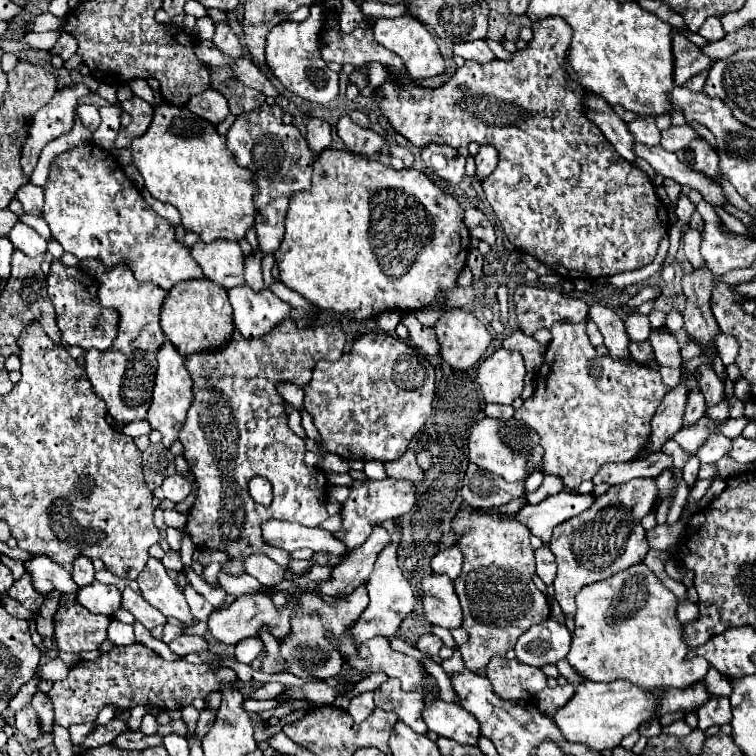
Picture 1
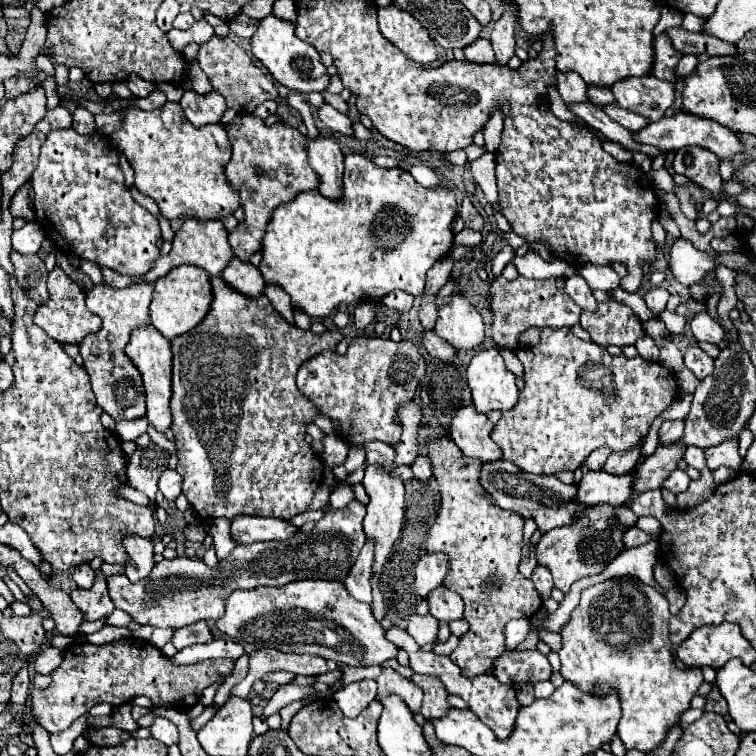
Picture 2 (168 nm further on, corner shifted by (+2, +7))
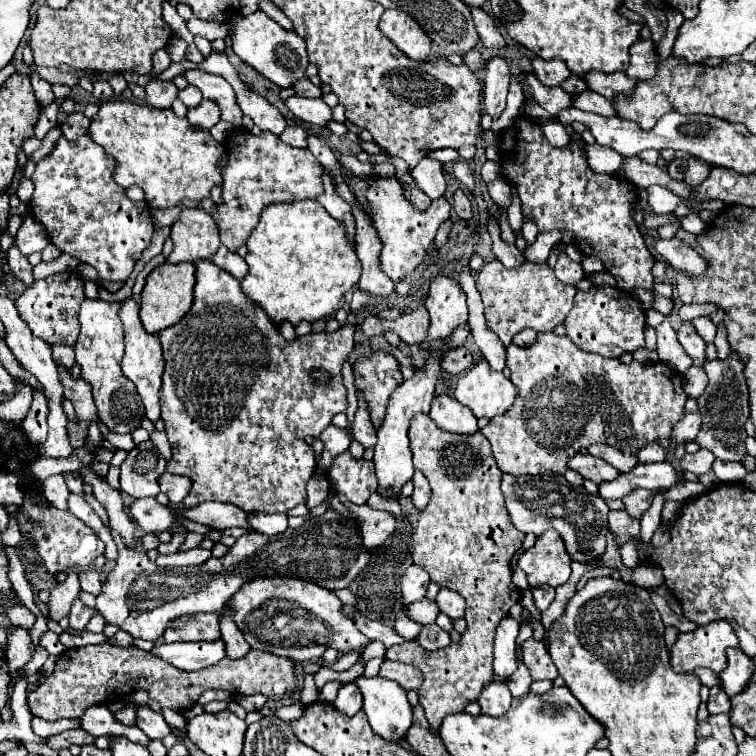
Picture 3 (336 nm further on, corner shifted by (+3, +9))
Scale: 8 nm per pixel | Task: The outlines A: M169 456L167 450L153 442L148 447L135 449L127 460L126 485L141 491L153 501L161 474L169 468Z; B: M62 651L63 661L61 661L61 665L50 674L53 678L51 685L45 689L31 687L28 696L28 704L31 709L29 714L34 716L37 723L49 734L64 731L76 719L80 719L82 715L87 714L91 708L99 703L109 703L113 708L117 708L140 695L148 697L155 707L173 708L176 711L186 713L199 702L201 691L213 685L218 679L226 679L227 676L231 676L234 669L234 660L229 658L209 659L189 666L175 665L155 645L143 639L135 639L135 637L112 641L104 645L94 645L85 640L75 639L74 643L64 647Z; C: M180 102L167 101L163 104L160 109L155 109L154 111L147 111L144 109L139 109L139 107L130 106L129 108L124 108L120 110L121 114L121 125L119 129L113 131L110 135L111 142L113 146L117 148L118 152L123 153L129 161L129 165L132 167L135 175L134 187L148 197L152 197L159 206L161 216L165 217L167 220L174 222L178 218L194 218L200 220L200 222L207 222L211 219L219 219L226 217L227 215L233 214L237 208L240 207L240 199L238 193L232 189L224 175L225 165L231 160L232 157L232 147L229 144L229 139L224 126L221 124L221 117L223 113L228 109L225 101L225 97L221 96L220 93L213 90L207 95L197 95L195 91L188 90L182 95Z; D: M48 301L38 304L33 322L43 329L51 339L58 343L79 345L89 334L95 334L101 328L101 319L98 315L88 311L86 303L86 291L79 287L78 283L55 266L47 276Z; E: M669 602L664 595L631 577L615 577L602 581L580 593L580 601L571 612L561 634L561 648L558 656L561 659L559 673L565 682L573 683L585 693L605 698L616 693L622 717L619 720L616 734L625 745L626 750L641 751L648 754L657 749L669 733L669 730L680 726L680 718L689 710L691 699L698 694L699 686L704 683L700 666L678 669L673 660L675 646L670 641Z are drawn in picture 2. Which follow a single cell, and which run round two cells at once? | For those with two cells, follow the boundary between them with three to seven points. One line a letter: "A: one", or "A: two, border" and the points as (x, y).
A: one
B: one
C: two, border (180, 102), (184, 116), (193, 125), (203, 126), (210, 123), (220, 123)
D: one
E: one

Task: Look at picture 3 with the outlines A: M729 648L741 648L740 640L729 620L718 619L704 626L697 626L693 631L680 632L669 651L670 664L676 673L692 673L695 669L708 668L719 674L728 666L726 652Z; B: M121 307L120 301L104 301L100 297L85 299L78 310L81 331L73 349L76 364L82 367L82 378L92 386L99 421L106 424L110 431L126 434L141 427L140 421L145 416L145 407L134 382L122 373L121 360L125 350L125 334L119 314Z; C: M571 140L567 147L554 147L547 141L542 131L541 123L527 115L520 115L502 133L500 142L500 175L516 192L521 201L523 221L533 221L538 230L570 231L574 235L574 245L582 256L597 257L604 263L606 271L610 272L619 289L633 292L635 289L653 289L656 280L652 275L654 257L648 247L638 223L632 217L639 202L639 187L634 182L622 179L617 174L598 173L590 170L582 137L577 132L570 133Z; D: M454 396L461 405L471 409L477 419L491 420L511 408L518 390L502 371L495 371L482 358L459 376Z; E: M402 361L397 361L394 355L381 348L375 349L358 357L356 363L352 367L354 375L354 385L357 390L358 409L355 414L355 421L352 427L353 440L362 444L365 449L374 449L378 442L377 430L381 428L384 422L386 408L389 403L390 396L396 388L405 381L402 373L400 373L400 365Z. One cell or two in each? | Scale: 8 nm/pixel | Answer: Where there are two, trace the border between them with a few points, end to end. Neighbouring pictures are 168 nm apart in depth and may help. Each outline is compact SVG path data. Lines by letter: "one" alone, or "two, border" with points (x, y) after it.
A: one
B: one
C: one
D: one
E: two, border (357, 392), (361, 393), (366, 403), (366, 411), (369, 414), (370, 423), (376, 430)

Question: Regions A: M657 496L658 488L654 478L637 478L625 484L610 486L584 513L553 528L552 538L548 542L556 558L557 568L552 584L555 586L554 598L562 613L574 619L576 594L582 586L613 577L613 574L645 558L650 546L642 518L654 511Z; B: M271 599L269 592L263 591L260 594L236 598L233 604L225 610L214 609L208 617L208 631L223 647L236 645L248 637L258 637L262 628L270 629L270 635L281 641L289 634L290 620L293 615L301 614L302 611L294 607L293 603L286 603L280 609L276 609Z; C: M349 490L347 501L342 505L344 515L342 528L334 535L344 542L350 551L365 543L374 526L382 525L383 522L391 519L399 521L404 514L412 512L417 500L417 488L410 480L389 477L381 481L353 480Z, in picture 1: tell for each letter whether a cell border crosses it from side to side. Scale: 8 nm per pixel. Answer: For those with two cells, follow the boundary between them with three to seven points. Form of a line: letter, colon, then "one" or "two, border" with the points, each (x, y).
A: one
B: one
C: one

